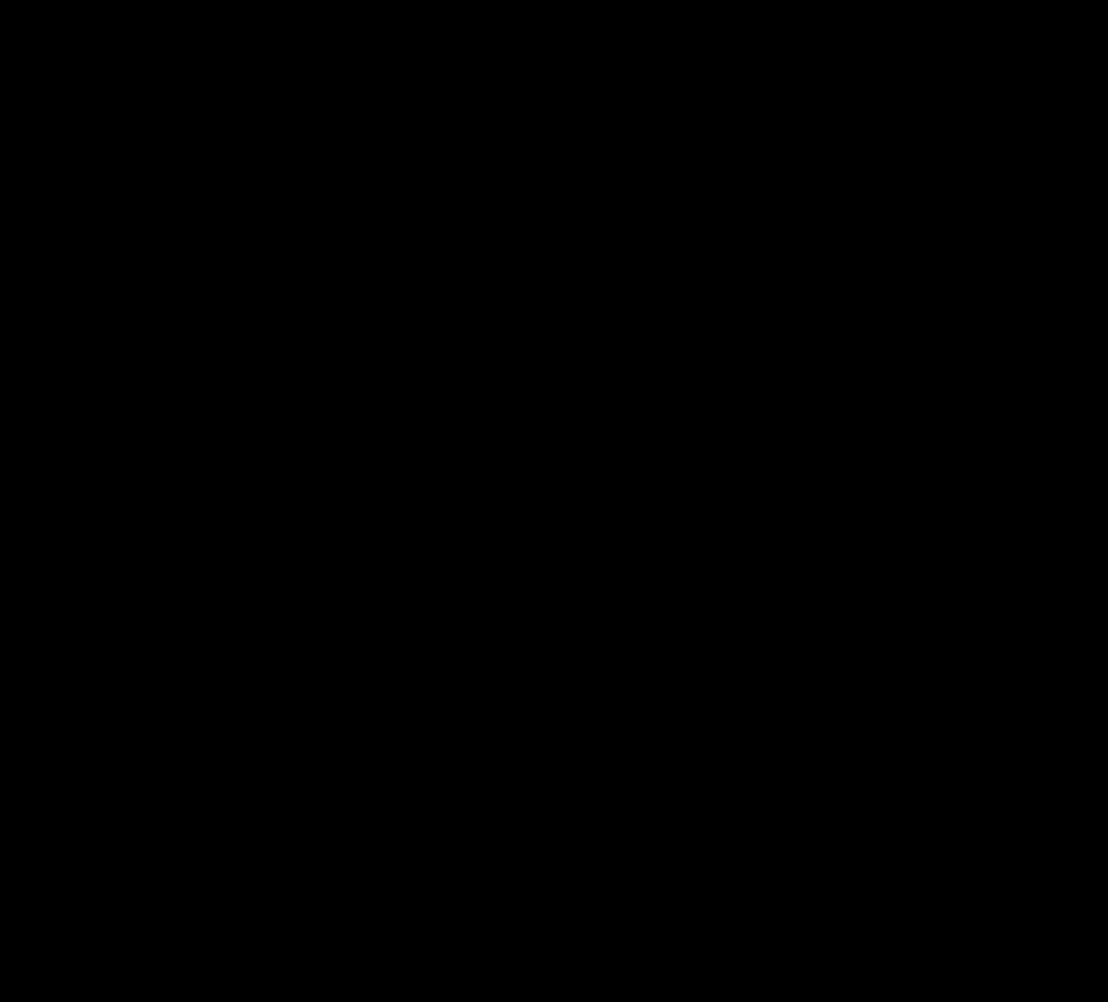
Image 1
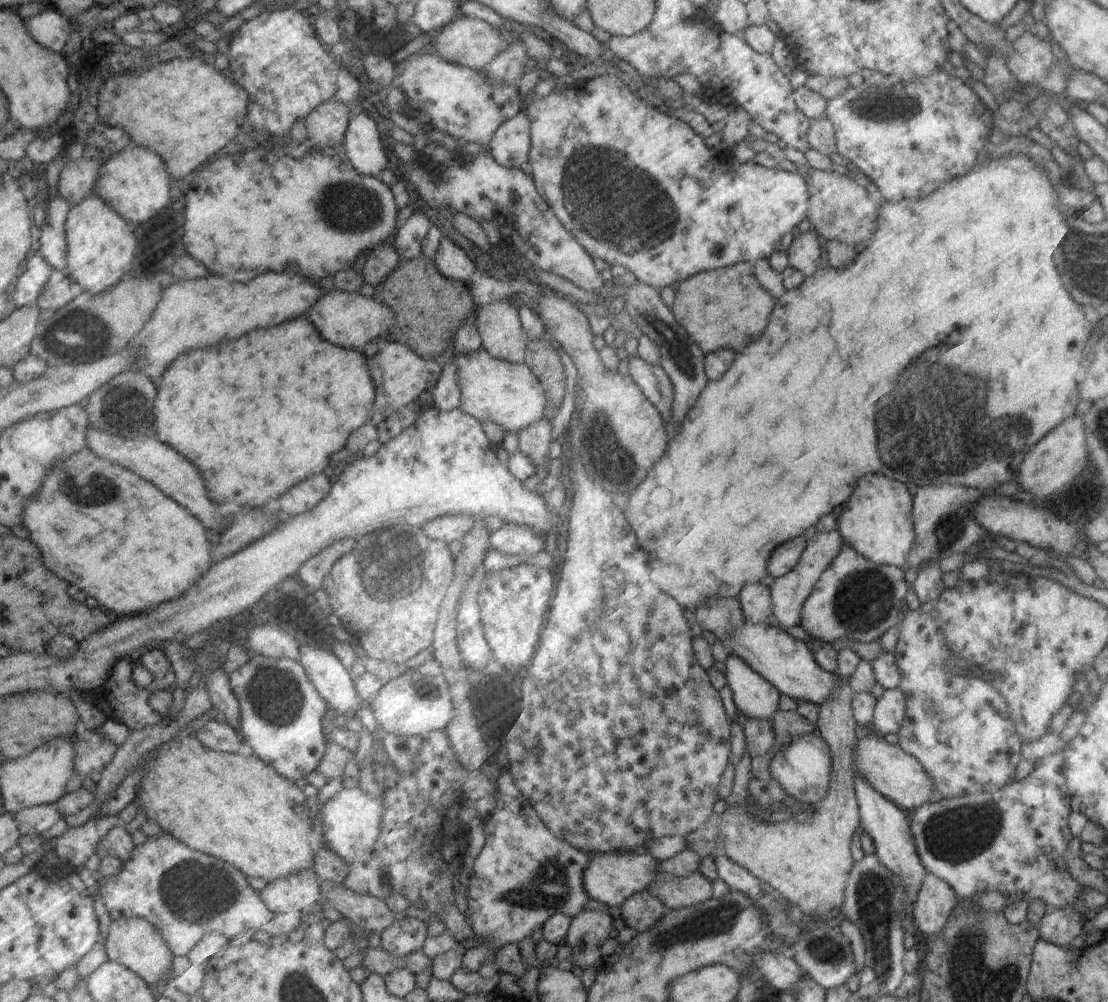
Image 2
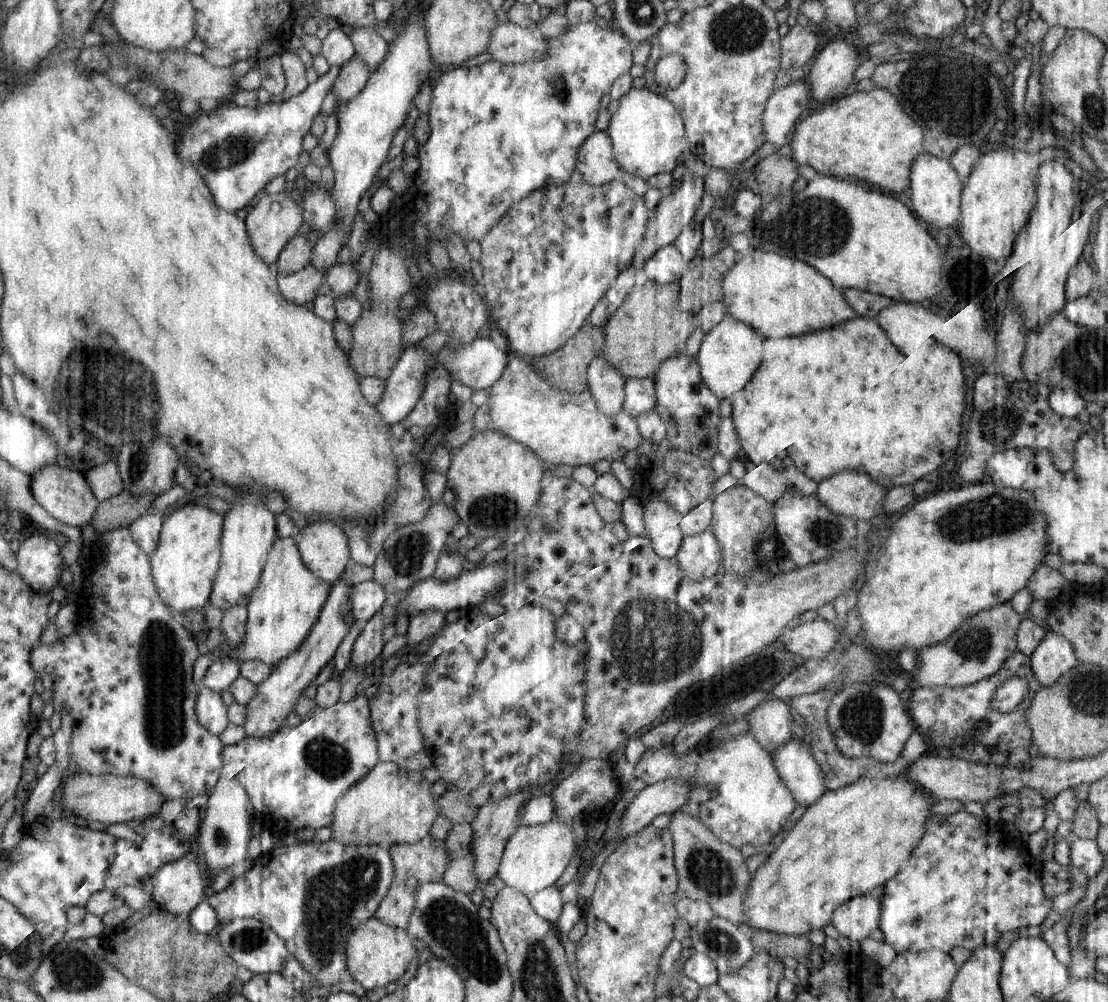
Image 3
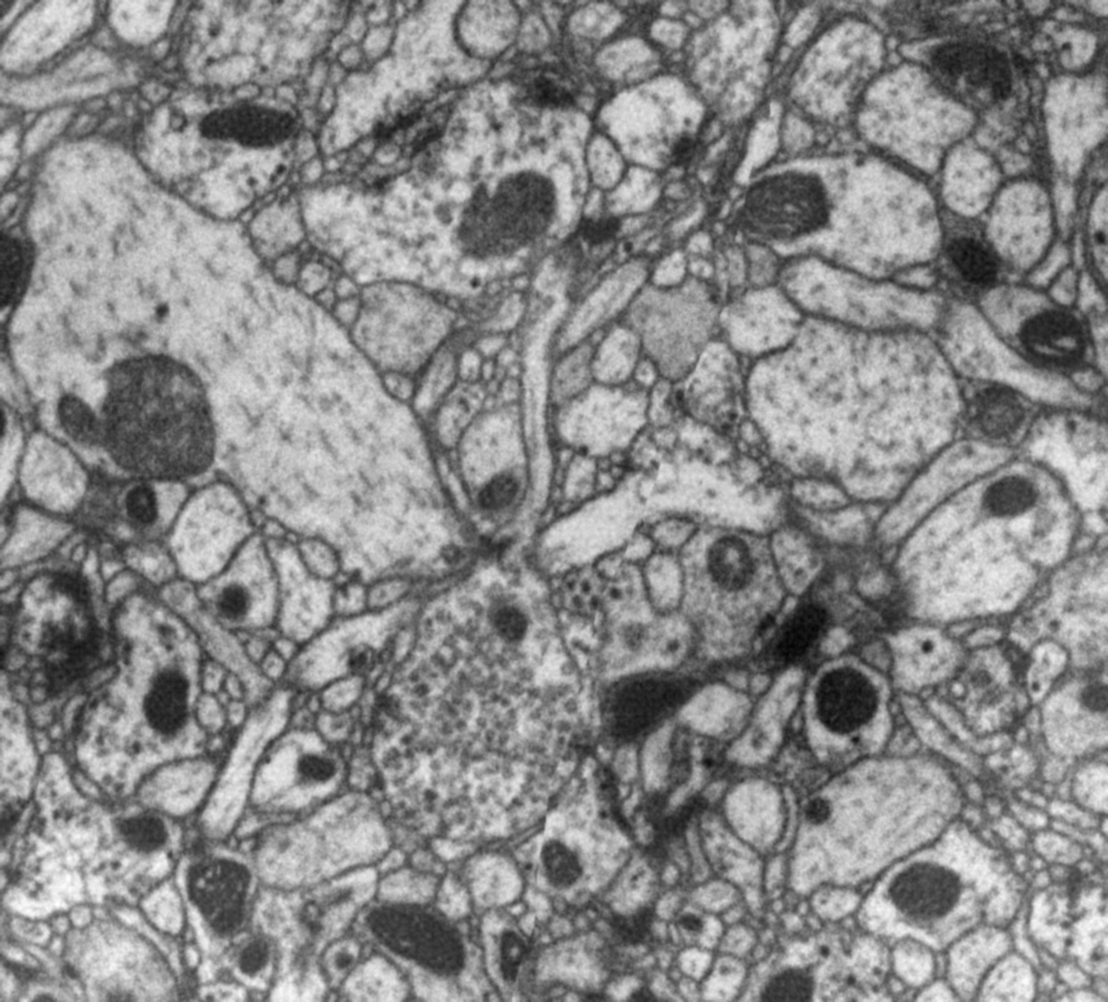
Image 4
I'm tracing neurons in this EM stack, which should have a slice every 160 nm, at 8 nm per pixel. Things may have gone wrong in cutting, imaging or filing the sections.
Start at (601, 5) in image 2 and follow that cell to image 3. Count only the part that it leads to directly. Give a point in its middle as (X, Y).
(459, 23)

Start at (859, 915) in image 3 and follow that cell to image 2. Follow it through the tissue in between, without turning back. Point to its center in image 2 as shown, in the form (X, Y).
(298, 896)

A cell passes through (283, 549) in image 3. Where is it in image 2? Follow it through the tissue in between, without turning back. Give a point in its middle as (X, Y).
(787, 593)

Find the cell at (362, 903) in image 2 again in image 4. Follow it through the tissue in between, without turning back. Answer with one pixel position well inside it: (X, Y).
(717, 896)

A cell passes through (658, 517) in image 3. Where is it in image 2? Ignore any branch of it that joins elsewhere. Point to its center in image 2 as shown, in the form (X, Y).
(451, 528)

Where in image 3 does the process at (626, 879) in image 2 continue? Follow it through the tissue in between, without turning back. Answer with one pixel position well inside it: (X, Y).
(536, 857)

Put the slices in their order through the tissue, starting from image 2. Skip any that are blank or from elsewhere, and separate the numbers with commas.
2, 4, 3

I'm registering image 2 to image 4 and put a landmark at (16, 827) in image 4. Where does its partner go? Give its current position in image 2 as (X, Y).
(1078, 826)

